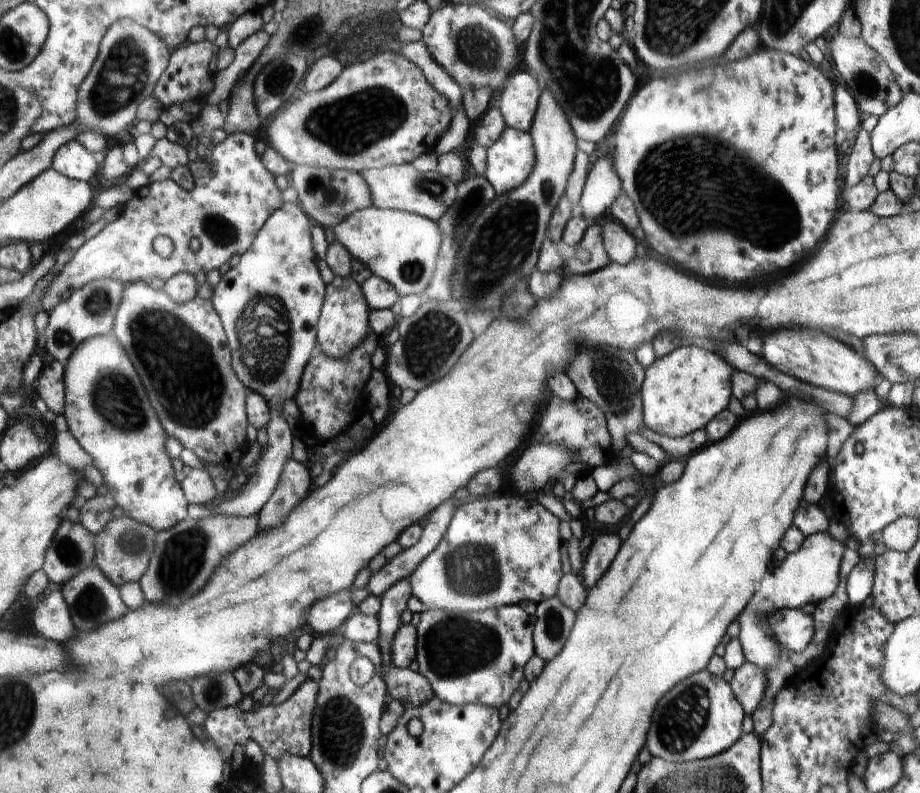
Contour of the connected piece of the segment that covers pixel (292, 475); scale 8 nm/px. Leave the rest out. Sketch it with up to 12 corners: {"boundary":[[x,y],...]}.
{"boundary":[[291,460],[277,492],[259,514],[275,528],[307,498],[311,474]]}

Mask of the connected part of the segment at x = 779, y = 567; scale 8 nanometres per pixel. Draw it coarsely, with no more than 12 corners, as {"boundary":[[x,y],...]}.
{"boundary":[[827,532],[771,562],[739,620],[745,662],[775,668],[765,620],[839,590],[845,546]]}

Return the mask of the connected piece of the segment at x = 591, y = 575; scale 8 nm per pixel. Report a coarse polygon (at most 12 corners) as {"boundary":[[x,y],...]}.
{"boundary":[[599,534],[581,568],[581,582],[591,588],[609,568],[617,536]]}

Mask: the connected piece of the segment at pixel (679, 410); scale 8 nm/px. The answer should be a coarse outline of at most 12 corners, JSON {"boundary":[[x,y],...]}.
{"boundary":[[697,346],[657,358],[643,424],[703,430],[731,398],[733,366]]}

